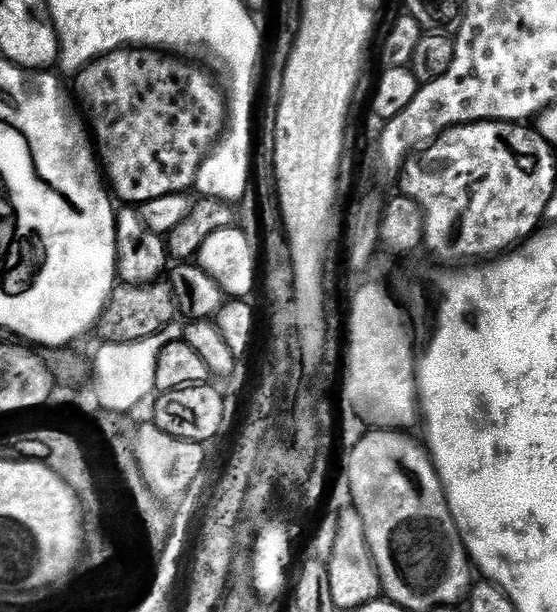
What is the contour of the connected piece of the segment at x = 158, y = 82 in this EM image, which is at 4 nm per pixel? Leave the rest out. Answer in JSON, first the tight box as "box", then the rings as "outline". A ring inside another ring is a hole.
{"box":[72,45,228,205],"outline":[[[141,45],[120,47],[91,60],[72,79],[105,182],[117,198],[135,205],[191,190],[203,159],[222,138],[228,123],[228,99],[217,81],[208,72],[164,52]]]}

